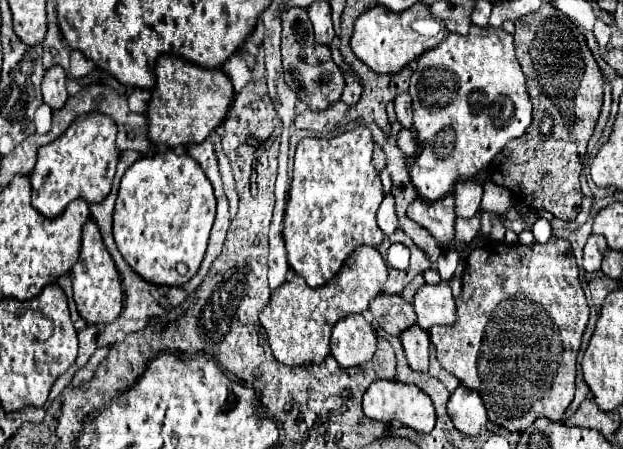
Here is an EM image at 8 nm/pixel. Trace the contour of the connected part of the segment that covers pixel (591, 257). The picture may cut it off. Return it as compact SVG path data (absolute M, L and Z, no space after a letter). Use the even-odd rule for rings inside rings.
M591 234L587 244L585 244L585 254L583 254L583 268L585 272L597 272L603 260L603 252L607 250L607 242L603 236Z

